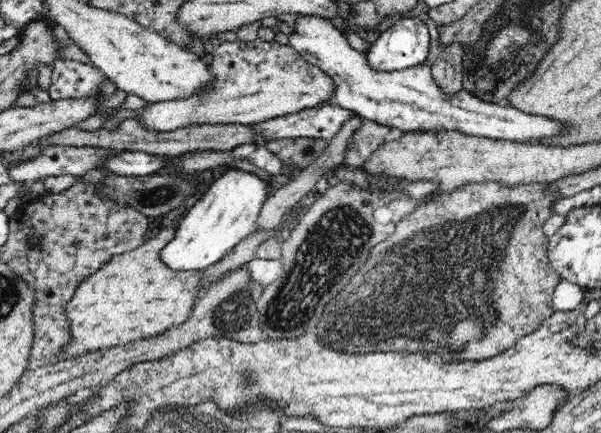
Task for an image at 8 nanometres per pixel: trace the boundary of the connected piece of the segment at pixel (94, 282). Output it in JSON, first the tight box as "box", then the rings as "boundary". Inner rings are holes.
{"box":[60,227,202,359],"boundary":[[[176,227],[162,229],[149,241],[111,260],[78,284],[78,291],[65,305],[69,342],[61,347],[60,359],[76,359],[84,353],[112,349],[116,345],[161,334],[184,323],[202,291],[201,271],[174,271],[160,259],[160,250],[174,237]]]}

